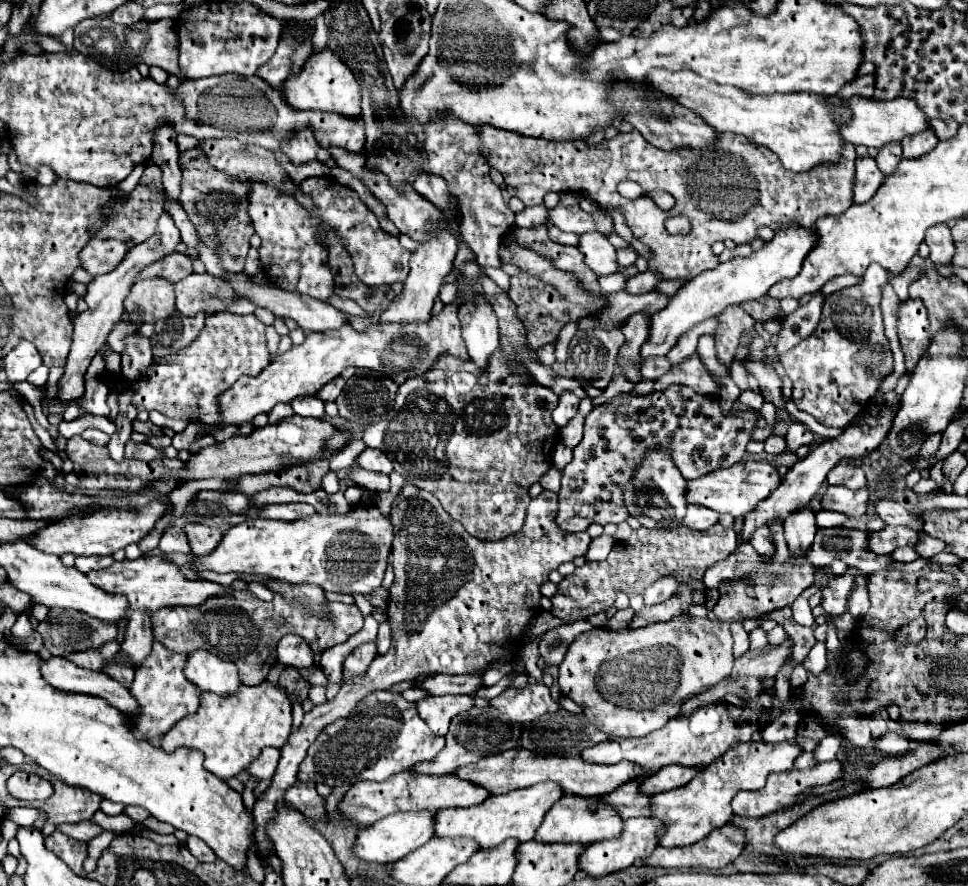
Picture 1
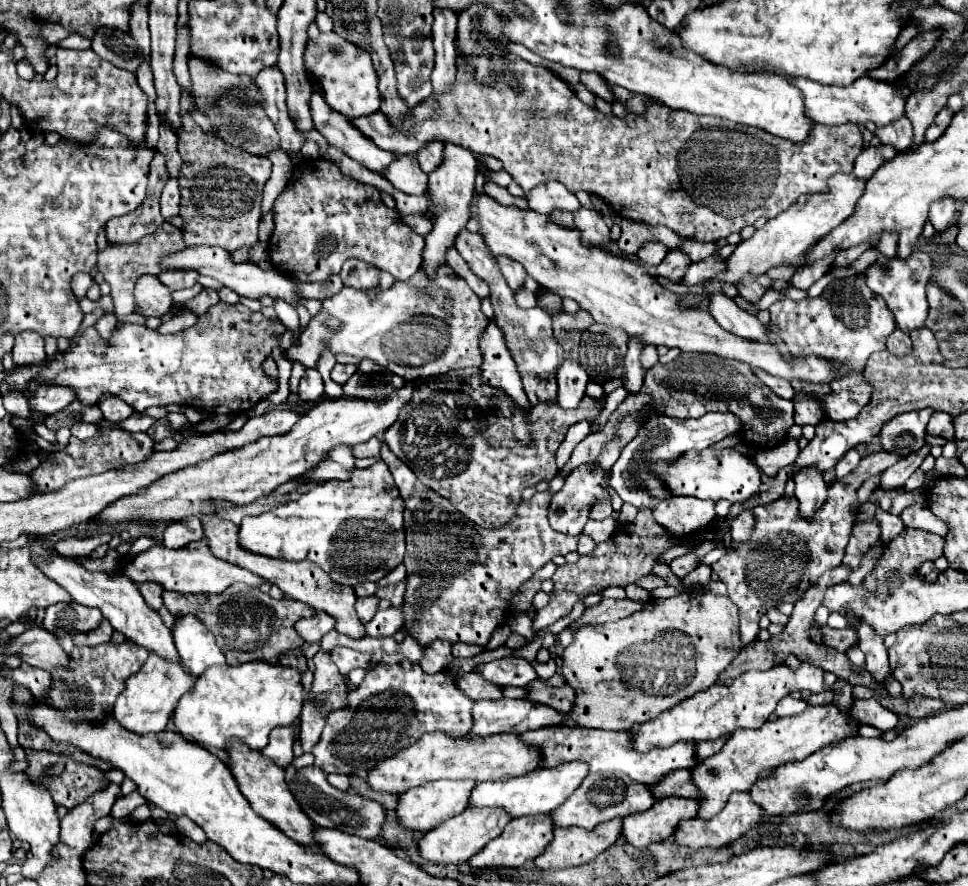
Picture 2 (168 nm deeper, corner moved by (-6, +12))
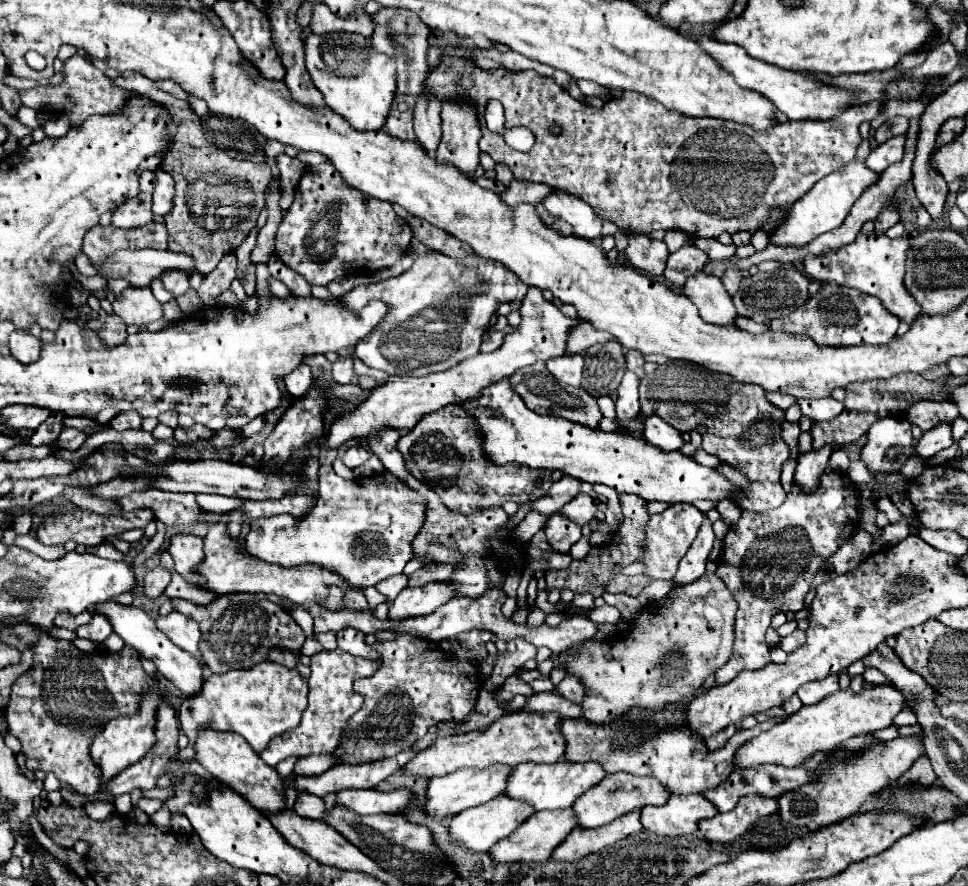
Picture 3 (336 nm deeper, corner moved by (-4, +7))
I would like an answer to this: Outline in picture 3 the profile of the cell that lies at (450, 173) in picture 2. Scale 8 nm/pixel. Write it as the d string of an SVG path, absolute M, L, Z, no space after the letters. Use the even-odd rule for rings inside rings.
M442 104L442 140L436 160L448 162L470 176L478 168L480 136L480 124L470 104Z

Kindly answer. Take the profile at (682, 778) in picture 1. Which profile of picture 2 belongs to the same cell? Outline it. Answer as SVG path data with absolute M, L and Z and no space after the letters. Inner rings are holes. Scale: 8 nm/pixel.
M724 735L724 739L718 739L718 741L712 741L712 743L698 743L696 745L696 759L698 759L698 763L704 761L706 757L718 753L726 741L728 741L728 735Z

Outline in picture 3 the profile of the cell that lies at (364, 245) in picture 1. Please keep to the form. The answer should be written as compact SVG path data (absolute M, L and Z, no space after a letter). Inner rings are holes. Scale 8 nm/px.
M320 164L302 174L294 202L276 232L276 254L310 284L326 286L342 276L392 268L406 254L410 238L408 222L398 218L390 204L362 196L342 180L332 164Z

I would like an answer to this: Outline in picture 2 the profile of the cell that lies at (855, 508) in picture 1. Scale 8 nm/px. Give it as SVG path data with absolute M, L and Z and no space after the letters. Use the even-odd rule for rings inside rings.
M930 445L920 447L920 451L910 453L908 457L902 457L894 467L888 467L882 473L882 485L880 489L900 489L904 481L920 467L920 463L930 455Z

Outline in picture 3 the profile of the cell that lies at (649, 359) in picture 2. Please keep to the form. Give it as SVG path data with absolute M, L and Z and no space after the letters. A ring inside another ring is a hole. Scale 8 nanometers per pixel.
M632 350L626 352L626 368L632 370L638 378L644 376L644 364L646 364L646 360L644 360L642 352L632 352Z

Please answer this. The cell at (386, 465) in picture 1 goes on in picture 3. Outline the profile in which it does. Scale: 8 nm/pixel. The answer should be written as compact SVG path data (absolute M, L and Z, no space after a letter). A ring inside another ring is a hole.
M352 446L352 448L346 450L342 462L344 462L348 468L356 468L356 466L364 464L368 458L370 458L370 452L368 452L364 446Z

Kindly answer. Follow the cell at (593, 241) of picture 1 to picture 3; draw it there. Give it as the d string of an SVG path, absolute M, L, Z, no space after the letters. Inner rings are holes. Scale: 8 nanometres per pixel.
M554 192L554 196L548 196L544 200L544 206L546 206L546 210L550 210L550 214L572 224L576 236L582 236L586 240L600 238L602 222L594 214L590 204L578 200L576 196L570 196L564 192Z

